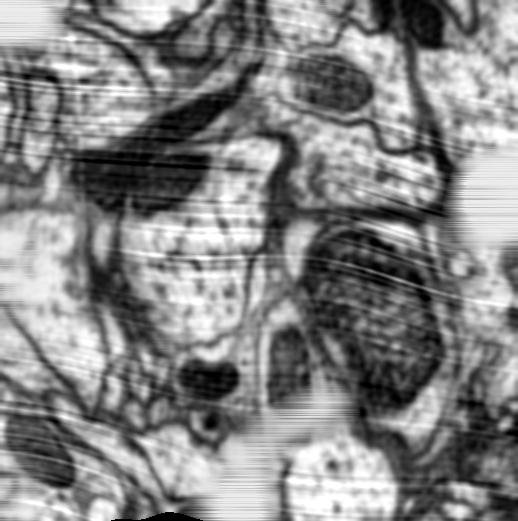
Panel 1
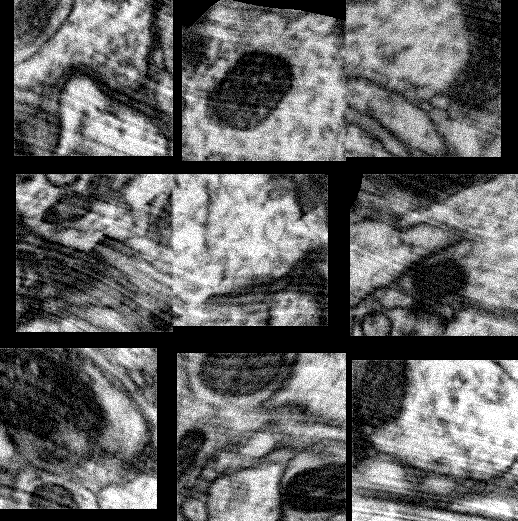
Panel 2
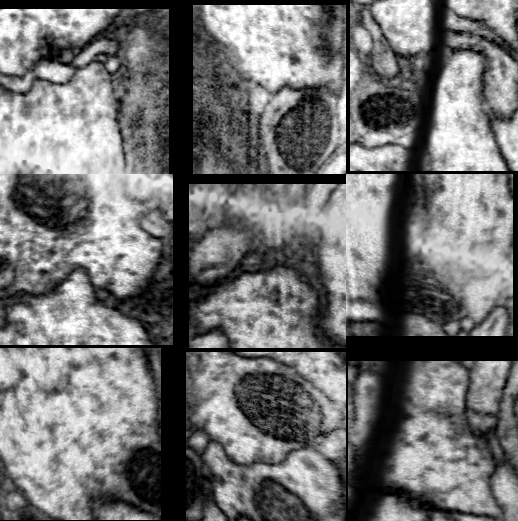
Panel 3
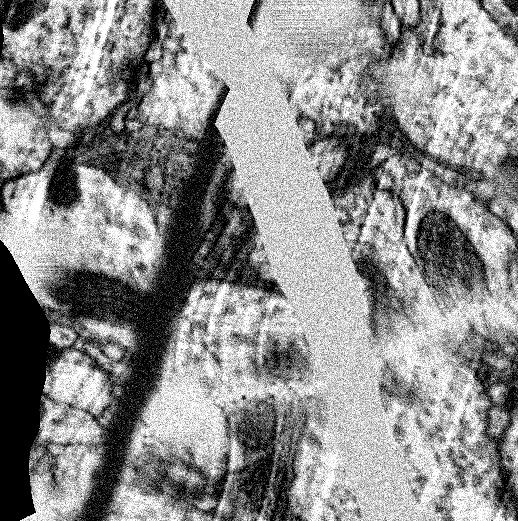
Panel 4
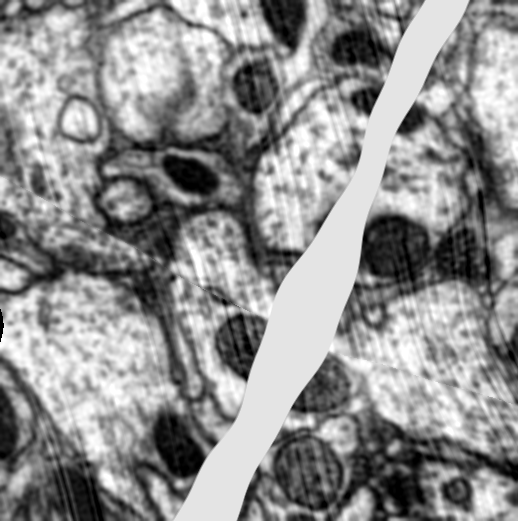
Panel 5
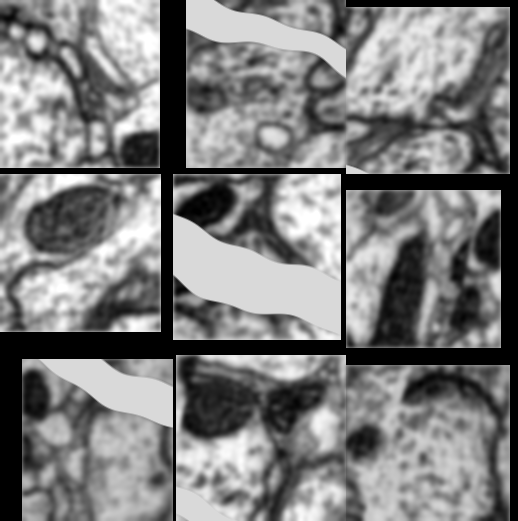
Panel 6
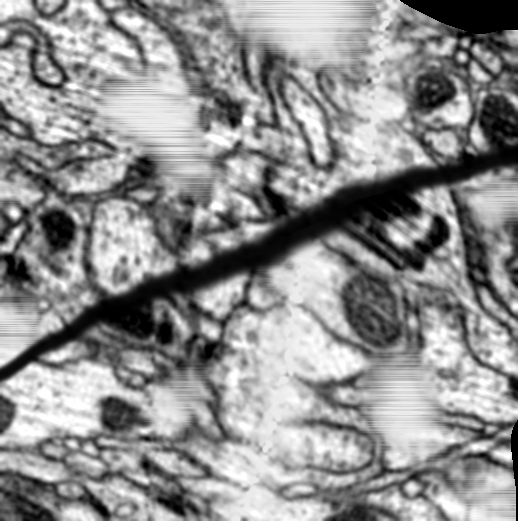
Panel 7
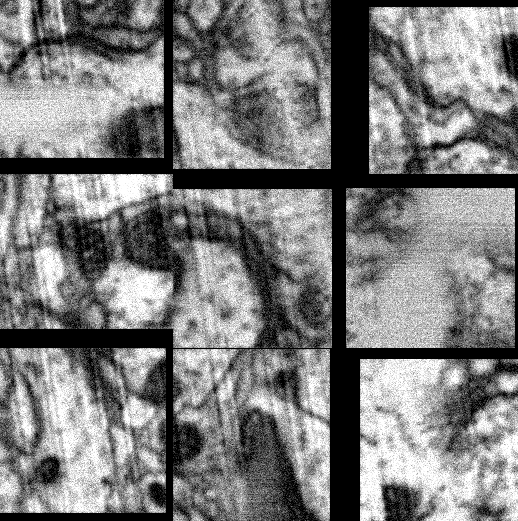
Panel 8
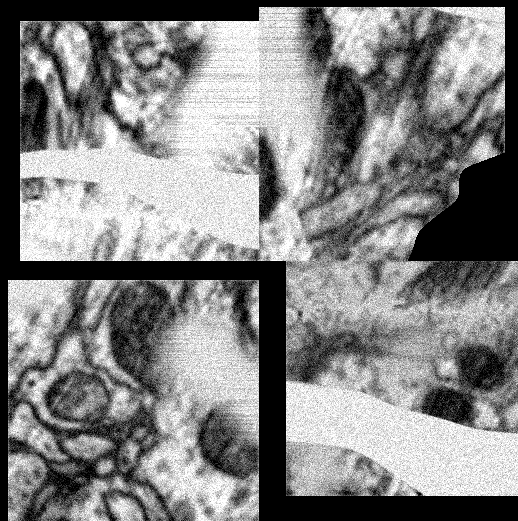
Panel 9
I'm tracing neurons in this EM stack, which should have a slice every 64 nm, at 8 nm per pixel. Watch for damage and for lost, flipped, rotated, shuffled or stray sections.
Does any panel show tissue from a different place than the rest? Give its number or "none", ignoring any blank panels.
7

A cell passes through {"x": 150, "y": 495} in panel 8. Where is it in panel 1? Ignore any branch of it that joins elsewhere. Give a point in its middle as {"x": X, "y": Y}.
{"x": 157, "y": 412}

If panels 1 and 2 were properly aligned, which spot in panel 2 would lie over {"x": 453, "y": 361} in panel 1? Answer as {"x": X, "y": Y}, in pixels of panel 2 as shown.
{"x": 97, "y": 359}

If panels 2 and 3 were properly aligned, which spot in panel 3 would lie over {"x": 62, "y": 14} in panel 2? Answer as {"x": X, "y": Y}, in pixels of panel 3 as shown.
{"x": 263, "y": 363}

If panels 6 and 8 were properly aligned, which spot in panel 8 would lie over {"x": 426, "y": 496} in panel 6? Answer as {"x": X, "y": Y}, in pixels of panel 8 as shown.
{"x": 89, "y": 139}

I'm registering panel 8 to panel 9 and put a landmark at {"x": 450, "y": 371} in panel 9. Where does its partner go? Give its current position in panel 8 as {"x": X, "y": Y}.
{"x": 186, "y": 417}

